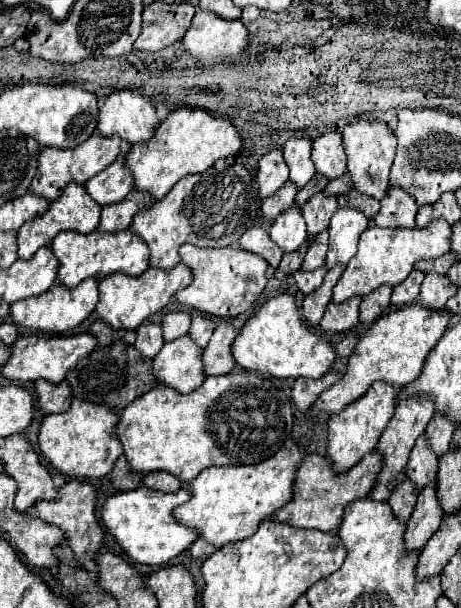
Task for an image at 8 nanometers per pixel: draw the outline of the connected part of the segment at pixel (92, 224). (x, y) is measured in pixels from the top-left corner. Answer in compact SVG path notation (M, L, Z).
M70 183L66 185L64 193L50 203L48 211L28 223L24 223L20 229L18 229L18 257L20 259L30 259L40 247L48 247L52 243L52 239L60 233L60 231L76 231L76 233L92 233L96 227L98 227L98 221L100 221L100 205L94 203L90 199L90 195L86 193L86 189L82 185L76 185L76 183Z

